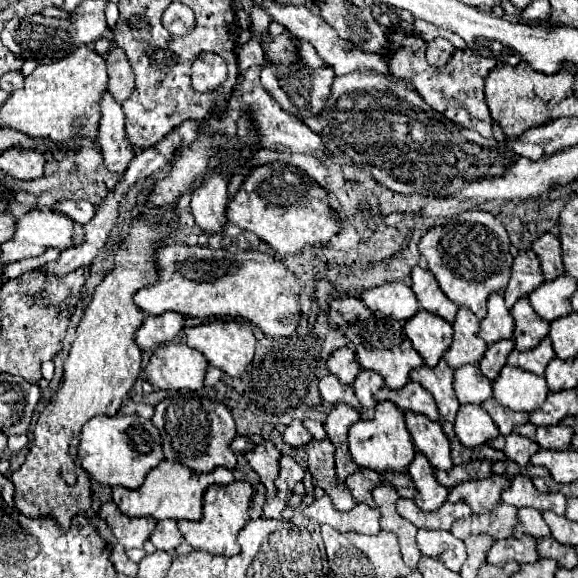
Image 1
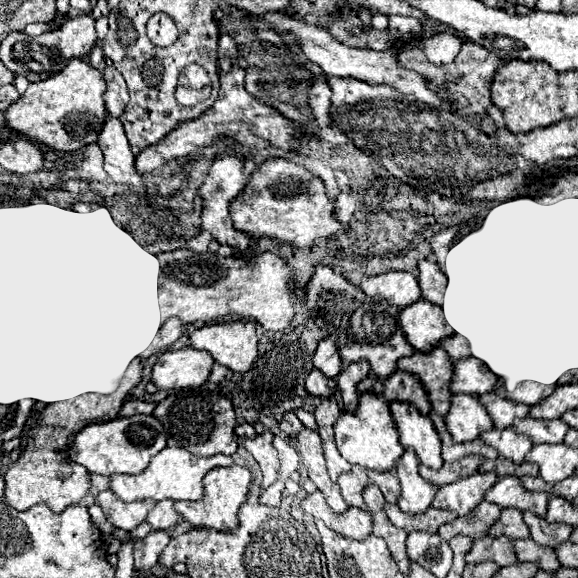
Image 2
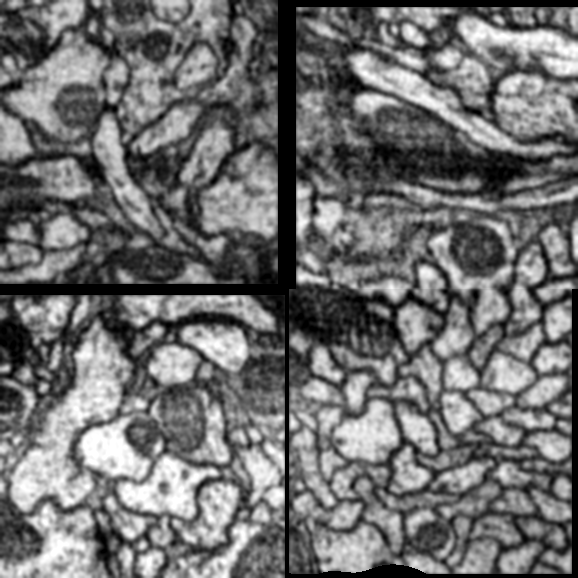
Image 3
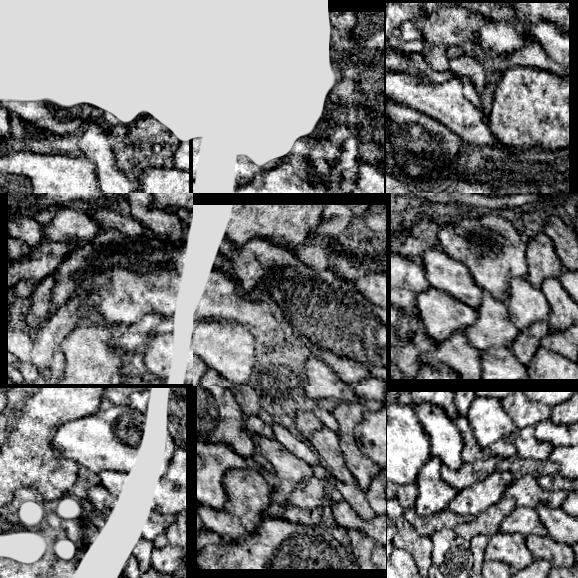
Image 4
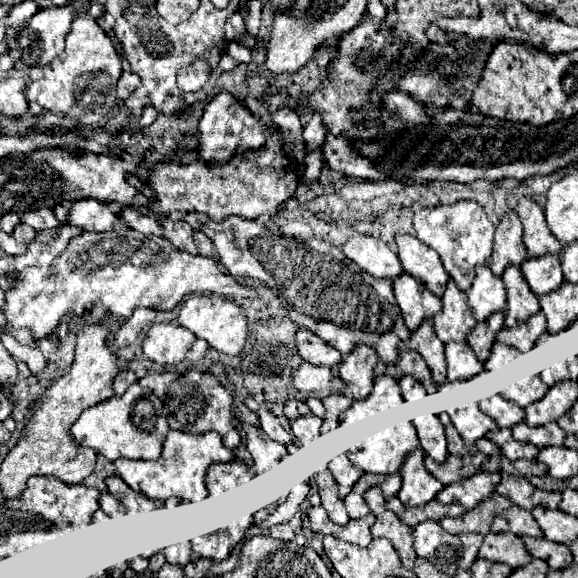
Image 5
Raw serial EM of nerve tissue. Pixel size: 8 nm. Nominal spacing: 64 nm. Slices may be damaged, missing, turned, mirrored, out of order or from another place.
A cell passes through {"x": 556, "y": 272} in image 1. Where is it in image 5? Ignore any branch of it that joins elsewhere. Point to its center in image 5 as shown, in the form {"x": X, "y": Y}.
{"x": 539, "y": 242}

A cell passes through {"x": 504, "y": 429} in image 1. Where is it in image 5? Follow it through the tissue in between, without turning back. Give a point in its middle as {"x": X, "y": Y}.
{"x": 504, "y": 415}

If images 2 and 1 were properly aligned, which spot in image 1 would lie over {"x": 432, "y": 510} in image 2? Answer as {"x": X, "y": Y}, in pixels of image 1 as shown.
{"x": 443, "y": 503}

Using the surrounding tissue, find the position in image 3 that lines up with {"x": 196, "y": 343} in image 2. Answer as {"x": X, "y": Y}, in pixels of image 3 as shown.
{"x": 183, "y": 340}

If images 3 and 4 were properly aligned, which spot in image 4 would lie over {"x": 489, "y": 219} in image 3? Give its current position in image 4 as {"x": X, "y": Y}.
{"x": 496, "y": 215}

